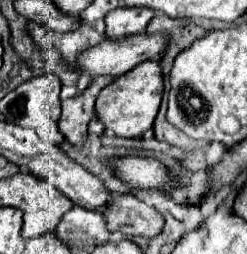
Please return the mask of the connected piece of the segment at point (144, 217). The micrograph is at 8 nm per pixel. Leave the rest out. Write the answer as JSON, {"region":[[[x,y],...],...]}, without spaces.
{"region":[[[133,194],[115,198],[105,210],[107,228],[111,232],[121,232],[125,236],[143,236],[155,238],[163,230],[165,218],[155,208],[137,200]]]}

